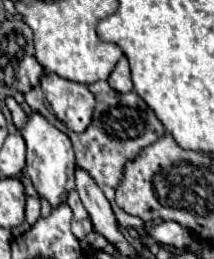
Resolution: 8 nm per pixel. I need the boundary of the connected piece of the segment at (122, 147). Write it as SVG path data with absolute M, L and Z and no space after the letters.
M94 82L88 86L90 92L96 96L96 110L94 110L94 120L88 126L86 132L72 132L68 130L54 114L52 110L46 108L44 104L44 94L40 86L34 86L28 94L26 94L26 102L32 110L40 112L42 116L46 116L56 128L64 130L66 136L72 140L74 152L76 152L76 166L80 166L82 170L86 170L94 182L100 186L100 190L104 192L104 196L110 200L114 214L118 214L118 222L126 228L140 228L142 220L140 218L132 218L130 214L126 214L120 206L116 206L114 200L114 192L116 186L124 180L124 166L128 162L132 162L132 158L136 158L140 154L140 150L144 150L144 146L150 146L152 142L156 142L166 130L162 126L162 122L156 118L156 114L148 108L148 104L136 94L136 92L128 92L128 94L120 94L116 90L110 88L108 82Z

